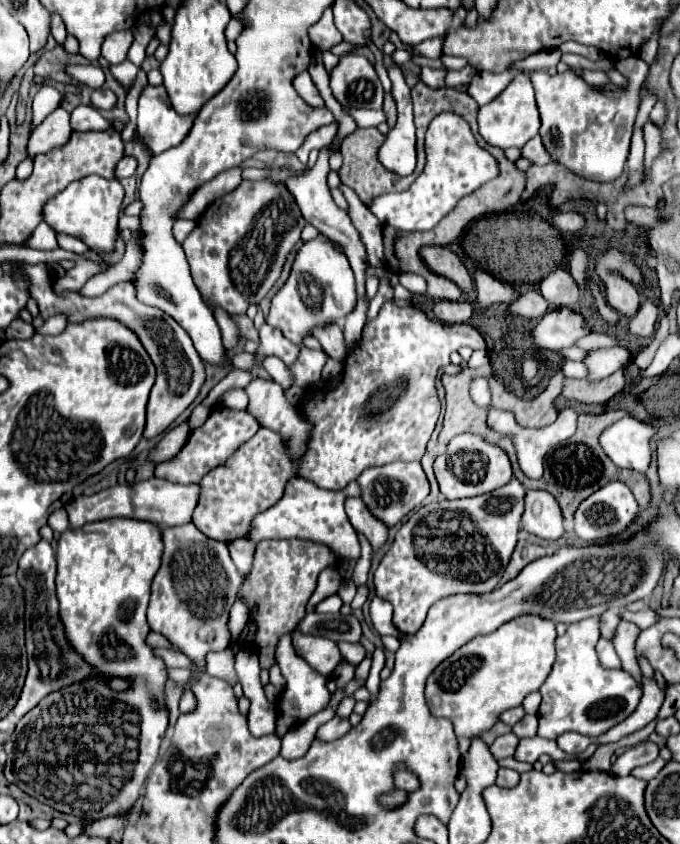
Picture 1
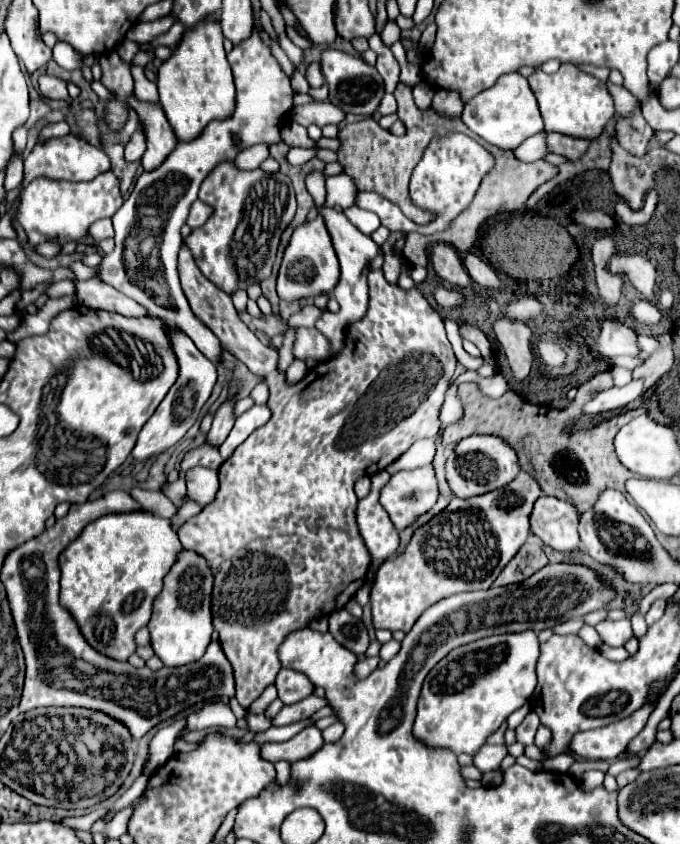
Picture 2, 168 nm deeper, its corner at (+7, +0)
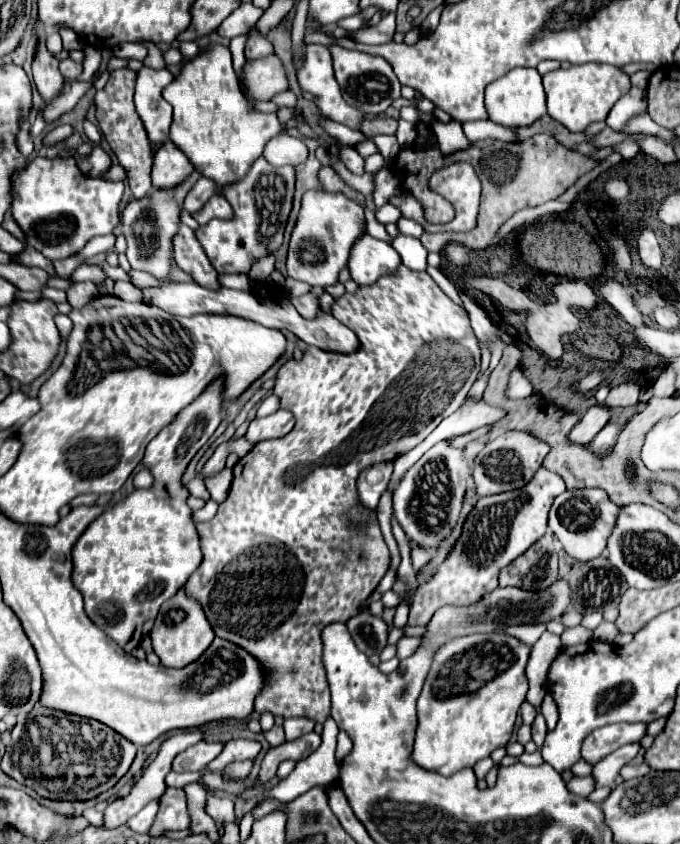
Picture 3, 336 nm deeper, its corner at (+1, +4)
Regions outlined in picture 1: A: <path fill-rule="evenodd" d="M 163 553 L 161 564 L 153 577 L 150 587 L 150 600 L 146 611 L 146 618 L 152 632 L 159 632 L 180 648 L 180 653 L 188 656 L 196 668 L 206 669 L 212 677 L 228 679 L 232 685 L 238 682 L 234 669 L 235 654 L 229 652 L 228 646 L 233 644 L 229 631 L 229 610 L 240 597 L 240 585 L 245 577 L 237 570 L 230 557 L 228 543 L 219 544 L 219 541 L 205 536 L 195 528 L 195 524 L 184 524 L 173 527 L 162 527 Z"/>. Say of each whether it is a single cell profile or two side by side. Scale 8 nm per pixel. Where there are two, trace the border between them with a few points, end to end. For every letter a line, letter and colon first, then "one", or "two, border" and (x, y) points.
A: two, border (226, 649), (210, 651), (205, 656), (206, 668)

